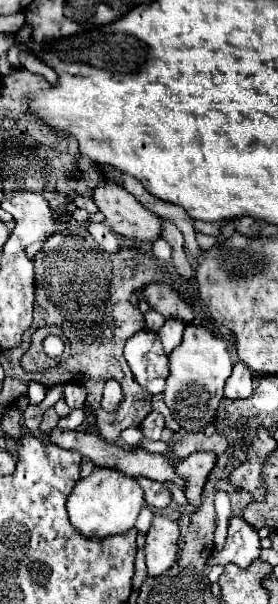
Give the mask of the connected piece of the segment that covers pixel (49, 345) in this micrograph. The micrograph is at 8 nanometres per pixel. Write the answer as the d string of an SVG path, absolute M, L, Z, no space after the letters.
M54 335L46 337L42 345L44 345L44 353L50 357L60 357L64 351L64 342L60 337Z

